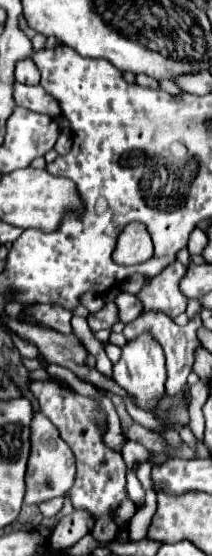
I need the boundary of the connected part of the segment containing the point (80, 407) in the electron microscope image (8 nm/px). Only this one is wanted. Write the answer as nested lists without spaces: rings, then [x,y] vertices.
[[[34,380],[30,384],[30,390],[40,402],[40,412],[46,418],[50,418],[50,422],[60,430],[62,438],[70,444],[76,456],[78,472],[76,472],[74,486],[68,490],[68,498],[74,510],[86,510],[92,514],[94,526],[90,534],[94,538],[114,538],[118,530],[118,524],[114,522],[114,512],[128,498],[126,492],[128,468],[122,458],[122,452],[110,450],[110,446],[106,446],[104,442],[108,422],[106,422],[106,414],[100,408],[100,402],[90,396],[78,394],[56,380]]]

